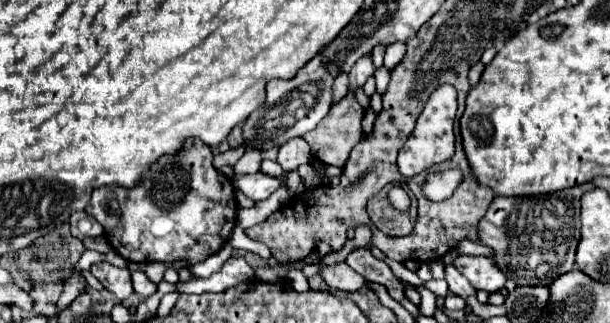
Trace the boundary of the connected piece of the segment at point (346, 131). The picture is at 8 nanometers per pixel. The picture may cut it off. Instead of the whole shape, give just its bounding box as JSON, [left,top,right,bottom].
[307,93,365,167]

